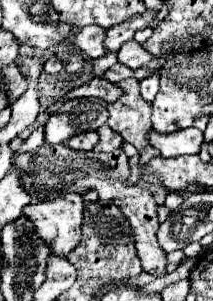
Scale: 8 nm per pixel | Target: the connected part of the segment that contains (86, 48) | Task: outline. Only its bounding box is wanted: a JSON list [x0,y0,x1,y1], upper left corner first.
[73,27,105,59]

